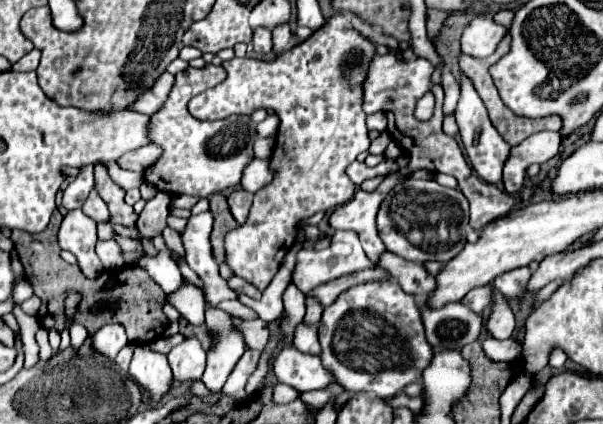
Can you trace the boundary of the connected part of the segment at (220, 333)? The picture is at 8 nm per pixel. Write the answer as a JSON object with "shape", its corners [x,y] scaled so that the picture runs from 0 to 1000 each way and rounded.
{"shape":[[[340,719],[340,764],[358,795],[358,814],[345,828],[345,861],[335,884],[335,903],[352,927],[365,927],[388,861],[408,828],[401,785],[385,767],[385,743],[352,719]]]}

